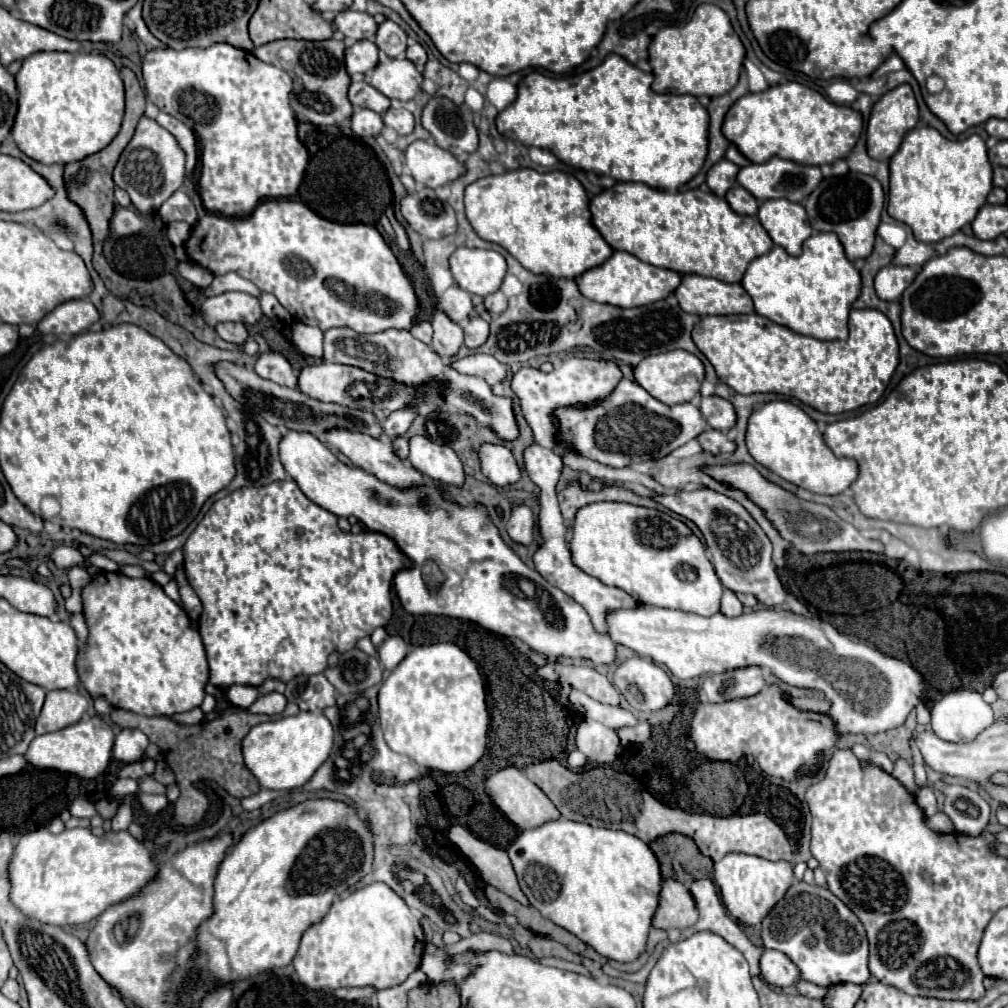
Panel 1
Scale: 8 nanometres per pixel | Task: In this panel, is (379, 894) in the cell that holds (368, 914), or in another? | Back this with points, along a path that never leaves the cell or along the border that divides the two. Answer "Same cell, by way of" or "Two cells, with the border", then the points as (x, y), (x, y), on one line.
Same cell, by way of (375, 904)

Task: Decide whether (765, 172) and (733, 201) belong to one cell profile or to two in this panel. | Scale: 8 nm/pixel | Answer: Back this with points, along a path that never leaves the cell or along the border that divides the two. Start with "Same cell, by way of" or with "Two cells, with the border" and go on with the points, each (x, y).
Two cells, with the border (736, 183), (744, 187), (746, 191), (751, 192), (751, 194), (755, 196), (755, 198), (760, 203)

